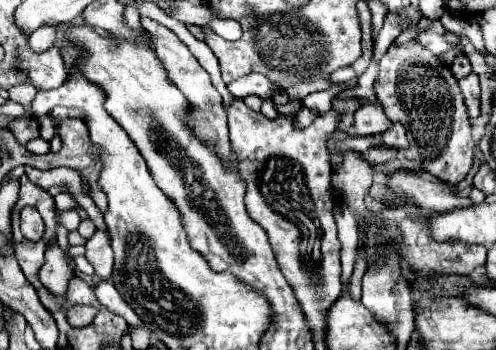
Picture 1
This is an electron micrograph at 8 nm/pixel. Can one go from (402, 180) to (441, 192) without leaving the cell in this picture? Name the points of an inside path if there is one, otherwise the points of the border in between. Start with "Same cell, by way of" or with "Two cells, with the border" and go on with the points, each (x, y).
Same cell, by way of (422, 184)

